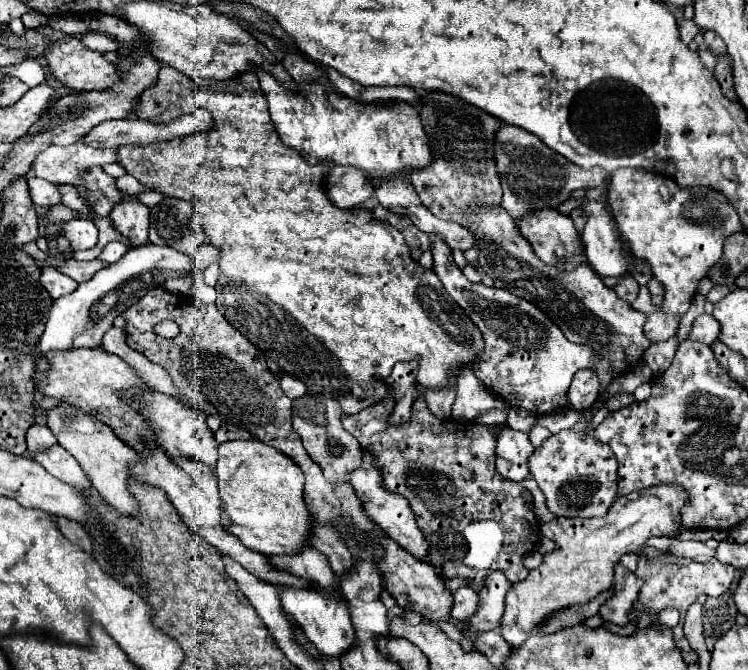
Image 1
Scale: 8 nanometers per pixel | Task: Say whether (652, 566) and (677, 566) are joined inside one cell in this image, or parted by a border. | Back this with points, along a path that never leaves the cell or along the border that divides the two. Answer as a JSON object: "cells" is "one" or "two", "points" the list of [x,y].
{"cells":"one","points":[[665,568]]}

